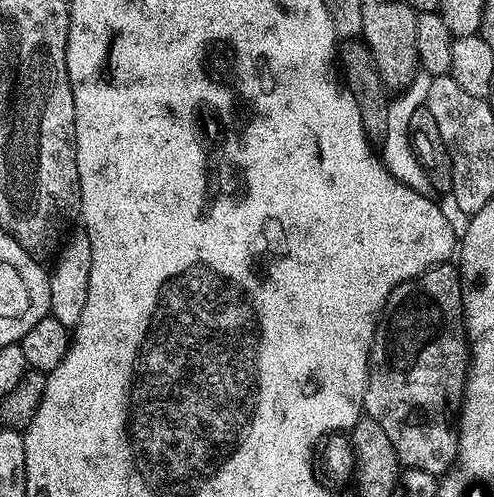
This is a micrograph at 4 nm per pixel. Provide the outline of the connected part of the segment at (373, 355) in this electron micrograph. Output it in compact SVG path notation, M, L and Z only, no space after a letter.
M447 261L437 263L434 267L429 267L422 275L417 275L415 279L410 279L406 283L401 283L398 288L391 293L386 299L386 307L383 309L378 320L378 329L374 332L374 346L370 348L370 376L366 382L366 398L364 400L364 411L369 418L376 421L376 425L380 425L380 429L384 429L384 433L388 433L388 441L392 441L392 445L398 454L398 462L403 468L411 467L412 469L424 469L424 473L432 473L439 477L445 476L457 464L458 461L458 420L462 409L462 401L466 397L466 380L470 373L470 345L466 338L466 318L462 312L462 277L459 268L453 262Z

